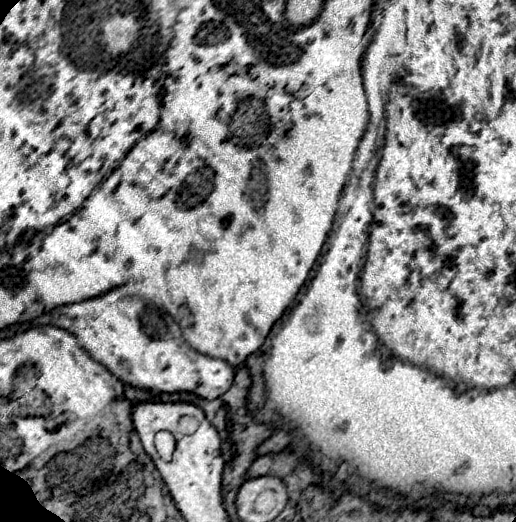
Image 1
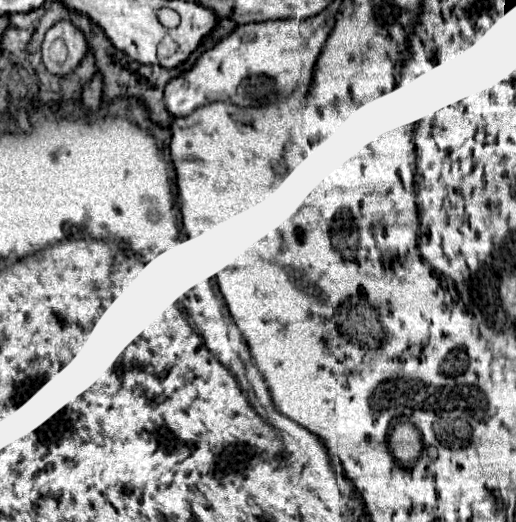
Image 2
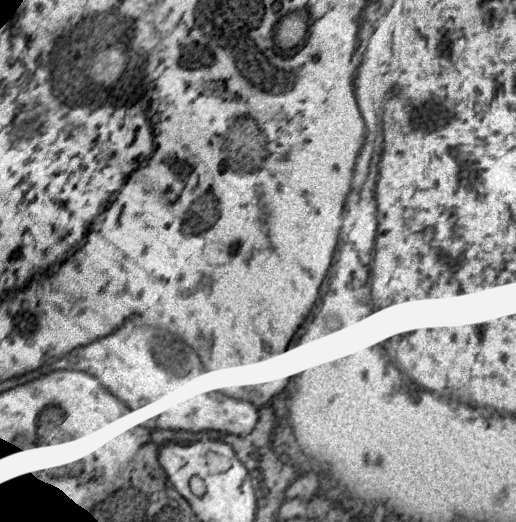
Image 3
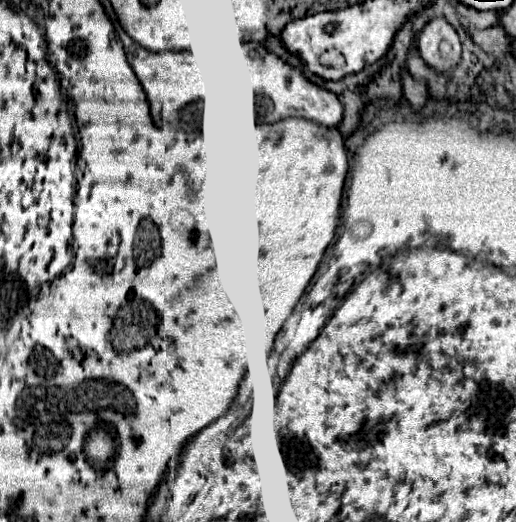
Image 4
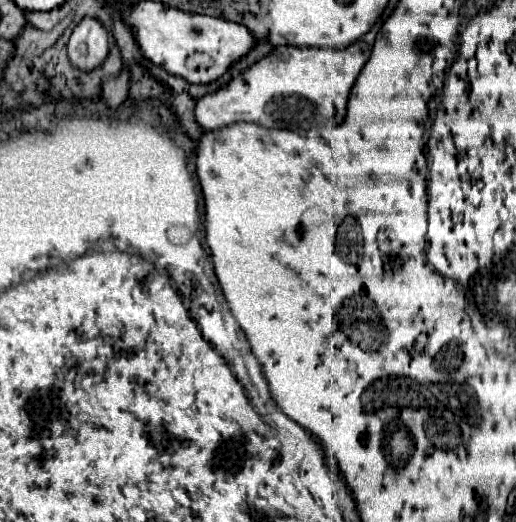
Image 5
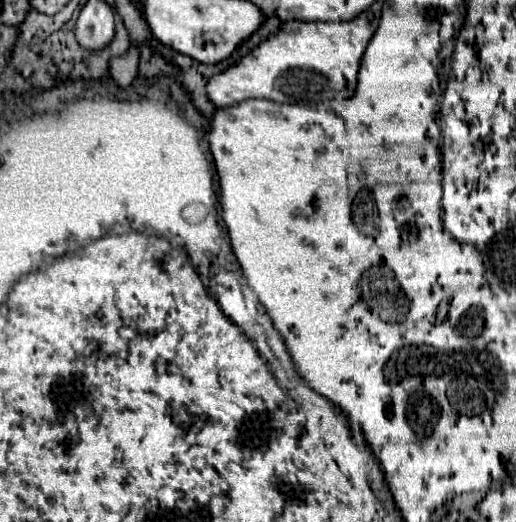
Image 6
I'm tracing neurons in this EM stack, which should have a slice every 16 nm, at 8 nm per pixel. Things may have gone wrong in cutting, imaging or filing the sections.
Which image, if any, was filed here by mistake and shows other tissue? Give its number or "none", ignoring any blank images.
none

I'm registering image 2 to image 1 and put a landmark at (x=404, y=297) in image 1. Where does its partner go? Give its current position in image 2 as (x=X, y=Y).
(x=102, y=286)

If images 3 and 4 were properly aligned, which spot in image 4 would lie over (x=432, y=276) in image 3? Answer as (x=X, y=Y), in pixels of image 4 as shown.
(x=404, y=328)

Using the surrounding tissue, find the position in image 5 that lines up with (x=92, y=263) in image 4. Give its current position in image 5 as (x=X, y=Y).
(x=403, y=259)

